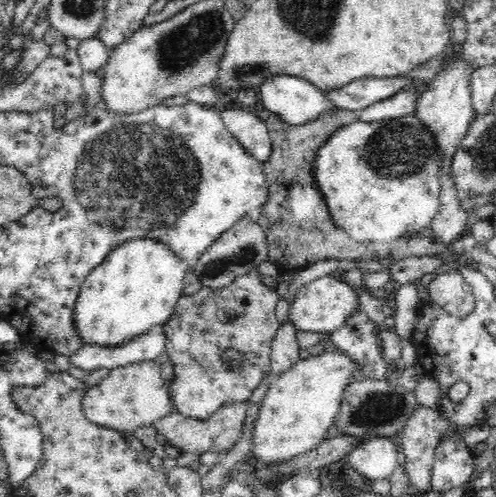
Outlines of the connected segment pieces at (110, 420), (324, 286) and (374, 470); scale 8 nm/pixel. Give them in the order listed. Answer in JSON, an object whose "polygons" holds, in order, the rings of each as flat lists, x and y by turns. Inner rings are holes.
{"polygons":[[[166,353,154,360,109,369,99,384,89,387,83,399,83,412,93,424,122,434,132,434,143,426,153,426,156,420,175,412,171,396,174,380,175,369]],[[326,275,319,277,305,285,301,286,294,294,294,301,289,304,288,320,298,330,307,330,308,332,329,332,340,328,347,321,349,314,355,313,359,309,358,297,352,291,352,286,344,281,341,281,336,276]],[[388,437,366,438,350,452,348,466,353,467,354,470,369,478,370,481,380,480,380,478,389,479,392,472,398,468,398,462,396,461,398,451,399,448]]]}

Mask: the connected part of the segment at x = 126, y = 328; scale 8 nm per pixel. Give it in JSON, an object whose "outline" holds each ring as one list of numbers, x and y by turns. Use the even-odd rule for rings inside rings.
{"outline":[[156,239,121,242,88,273,76,299,74,323,84,344,120,346,148,332,154,324,165,325,183,295,184,279,192,265]]}

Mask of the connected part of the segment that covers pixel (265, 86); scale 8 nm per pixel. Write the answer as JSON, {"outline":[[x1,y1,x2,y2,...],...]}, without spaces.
{"outline":[[277,74,264,79,258,90,265,108,291,125,315,121,321,114,340,109,333,106,323,91,300,77]]}

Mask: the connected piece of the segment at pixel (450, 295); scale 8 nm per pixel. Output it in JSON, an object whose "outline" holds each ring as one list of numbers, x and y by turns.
{"outline":[[460,269,436,276,429,284,430,301,442,310,464,318,475,308,472,287,464,280]]}

